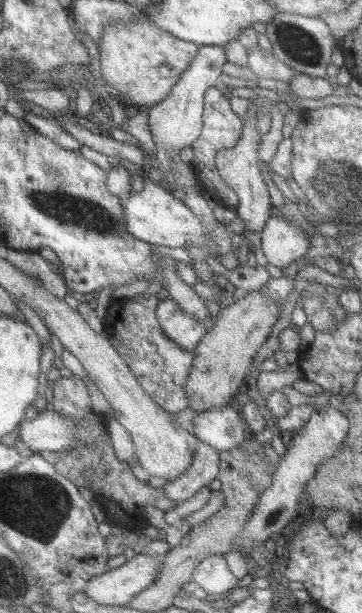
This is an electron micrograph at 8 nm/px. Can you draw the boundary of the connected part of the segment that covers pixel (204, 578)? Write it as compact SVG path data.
M221 555L209 556L195 565L191 581L205 592L205 595L223 596L237 587L234 578Z

